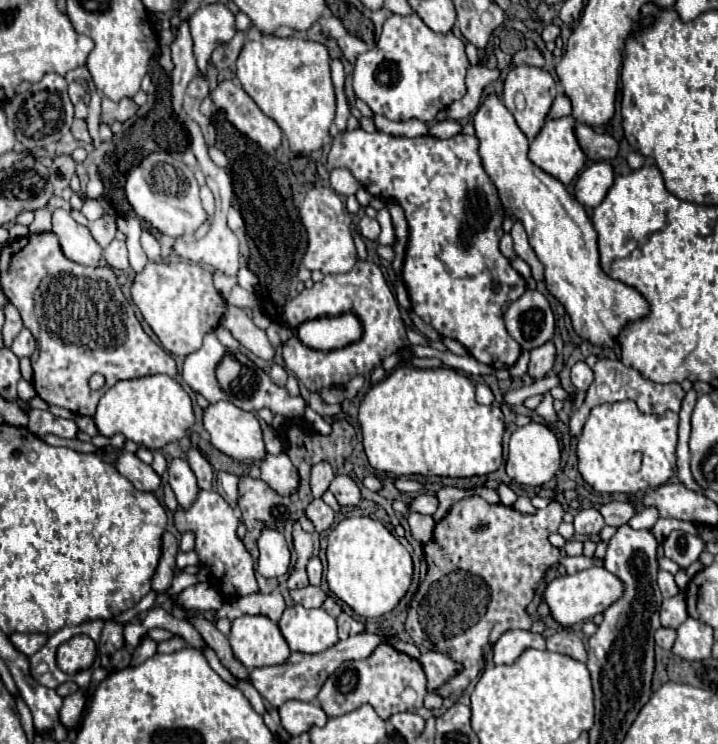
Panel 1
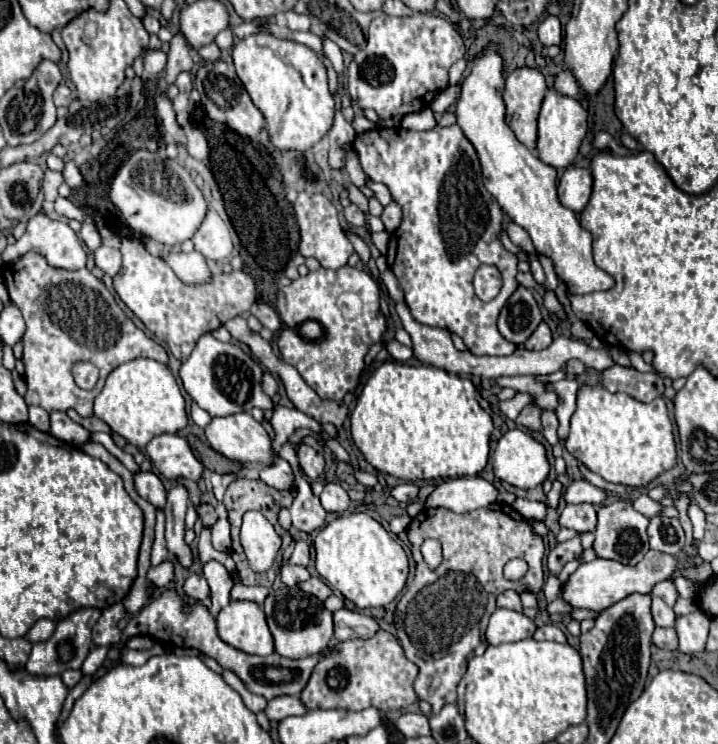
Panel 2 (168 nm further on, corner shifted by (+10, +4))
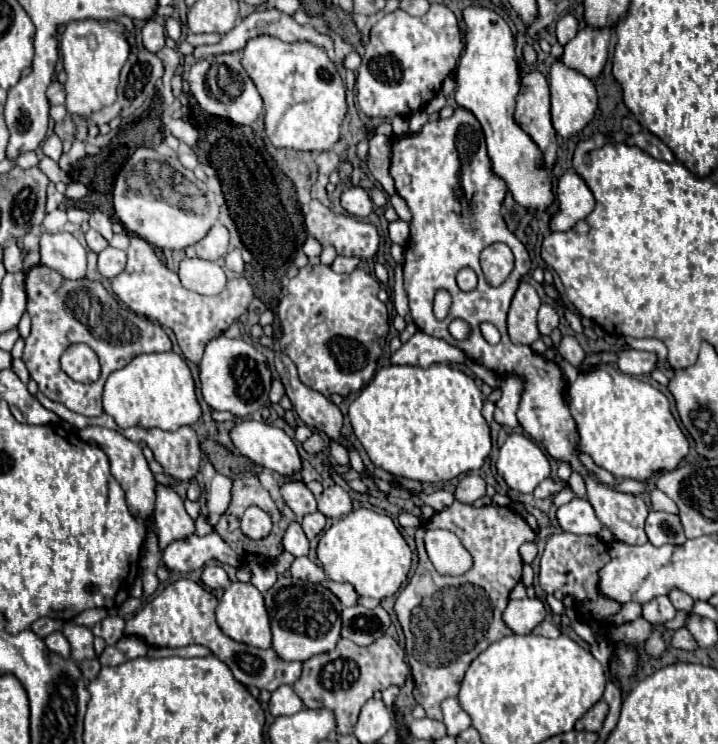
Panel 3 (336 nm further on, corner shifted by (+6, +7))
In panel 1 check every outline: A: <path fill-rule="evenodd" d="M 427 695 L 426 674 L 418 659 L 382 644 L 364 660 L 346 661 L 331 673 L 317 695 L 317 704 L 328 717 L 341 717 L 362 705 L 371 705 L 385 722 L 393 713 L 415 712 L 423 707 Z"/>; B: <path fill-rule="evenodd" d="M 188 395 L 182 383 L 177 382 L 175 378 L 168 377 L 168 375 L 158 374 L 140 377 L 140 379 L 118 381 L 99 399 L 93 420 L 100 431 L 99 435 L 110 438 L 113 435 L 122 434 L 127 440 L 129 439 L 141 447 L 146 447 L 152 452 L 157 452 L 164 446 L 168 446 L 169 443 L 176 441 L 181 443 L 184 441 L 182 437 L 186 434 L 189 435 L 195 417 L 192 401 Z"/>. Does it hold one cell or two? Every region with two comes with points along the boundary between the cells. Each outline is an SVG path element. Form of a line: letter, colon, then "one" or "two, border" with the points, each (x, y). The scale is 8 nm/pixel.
A: one
B: one

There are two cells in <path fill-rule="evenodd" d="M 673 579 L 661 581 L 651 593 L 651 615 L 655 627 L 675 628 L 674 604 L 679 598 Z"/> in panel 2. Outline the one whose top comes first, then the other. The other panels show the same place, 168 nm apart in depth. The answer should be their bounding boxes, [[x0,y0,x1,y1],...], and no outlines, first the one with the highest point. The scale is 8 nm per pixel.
[[651,579,679,608],[651,595,675,628]]

